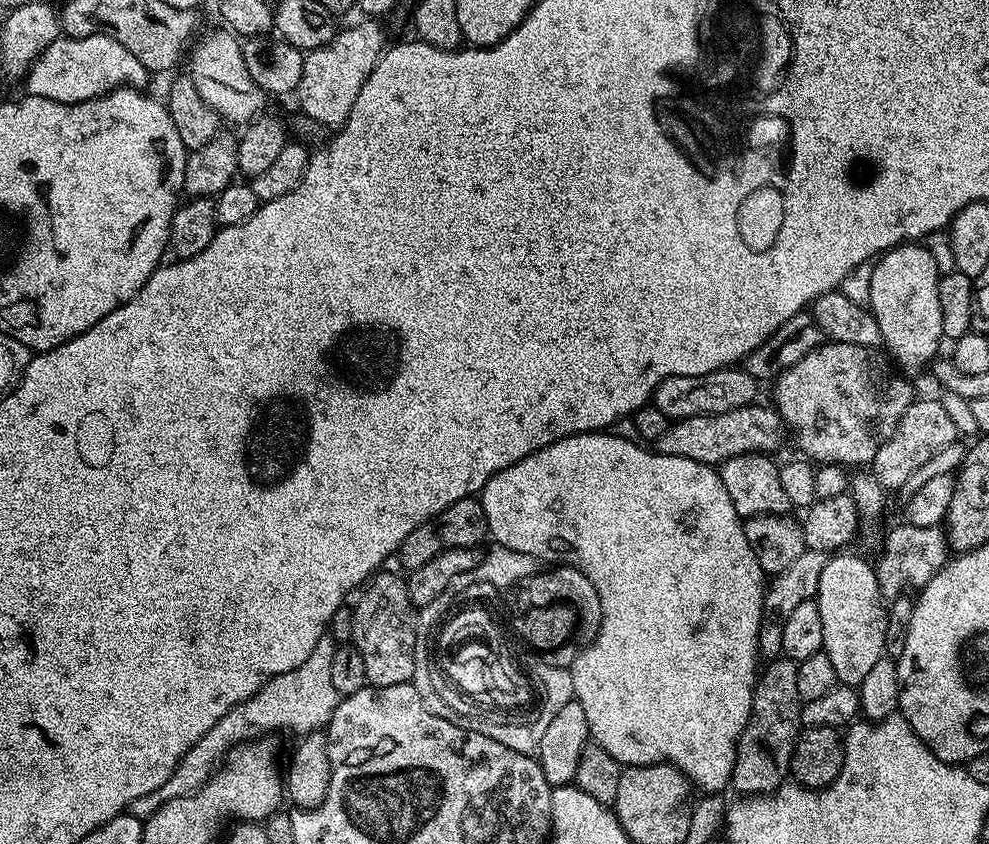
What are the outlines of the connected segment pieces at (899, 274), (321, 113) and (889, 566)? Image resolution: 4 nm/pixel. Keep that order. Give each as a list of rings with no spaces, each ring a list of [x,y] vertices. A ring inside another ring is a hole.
[[[905,242],[883,253],[872,267],[868,306],[878,322],[885,349],[890,350],[897,360],[897,367],[905,373],[916,372],[923,367],[925,369],[937,357],[940,342],[944,340],[941,303],[938,301],[938,282],[941,275],[928,248],[916,242]]]
[[[372,18],[363,22],[365,24],[352,24],[349,28],[341,27],[336,37],[326,42],[326,46],[320,46],[305,55],[298,89],[299,111],[314,118],[321,126],[343,125],[350,110],[354,110],[354,101],[362,91],[366,78],[385,51],[384,32],[376,25],[379,23]]]
[[[901,522],[897,528],[889,530],[884,540],[884,549],[880,557],[874,560],[880,593],[884,595],[885,601],[891,602],[912,590],[908,588],[919,590],[930,582],[930,578],[934,578],[934,574],[943,570],[949,559],[948,538],[943,527],[914,526]]]

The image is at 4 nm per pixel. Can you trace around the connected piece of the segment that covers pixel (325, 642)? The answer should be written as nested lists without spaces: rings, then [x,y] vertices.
[[[324,635],[318,646],[314,646],[314,654],[310,654],[310,658],[302,662],[302,666],[270,678],[270,682],[266,682],[262,690],[218,718],[218,722],[214,722],[214,726],[185,754],[182,762],[178,762],[174,774],[170,774],[170,778],[166,778],[166,782],[162,782],[158,790],[133,802],[131,816],[142,821],[149,820],[166,802],[197,792],[238,744],[259,741],[267,737],[264,736],[267,732],[280,732],[283,728],[289,728],[295,734],[327,729],[330,718],[342,699],[334,690],[334,681],[330,675],[337,647],[331,636]]]

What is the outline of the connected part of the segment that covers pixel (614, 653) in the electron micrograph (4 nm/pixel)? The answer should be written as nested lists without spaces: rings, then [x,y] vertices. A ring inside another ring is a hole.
[[[601,430],[599,432],[583,432],[582,434],[574,434],[573,436],[567,436],[561,440],[556,440],[550,446],[546,446],[542,450],[538,450],[534,454],[530,454],[526,458],[514,462],[510,466],[506,466],[506,470],[495,472],[486,482],[486,486],[483,492],[479,493],[478,498],[486,510],[488,530],[491,539],[495,541],[495,543],[510,547],[511,550],[522,551],[523,554],[530,554],[537,562],[552,560],[548,562],[559,562],[561,565],[577,568],[594,584],[594,588],[598,592],[598,596],[601,599],[602,610],[604,611],[604,621],[601,622],[601,630],[597,634],[596,640],[593,641],[589,647],[581,647],[579,651],[577,651],[576,661],[574,661],[570,669],[572,674],[572,695],[574,699],[580,703],[582,711],[586,714],[586,726],[588,727],[591,743],[602,746],[602,750],[606,750],[606,754],[610,754],[610,758],[614,758],[621,766],[627,766],[629,768],[637,768],[638,766],[646,766],[647,764],[671,762],[684,771],[684,775],[687,776],[688,781],[699,789],[701,793],[720,794],[725,791],[723,789],[724,787],[727,789],[732,783],[732,771],[734,770],[734,762],[736,761],[736,747],[740,741],[742,730],[750,718],[750,710],[752,709],[758,665],[762,660],[760,655],[760,624],[764,621],[766,574],[762,570],[762,566],[758,566],[758,558],[754,558],[754,550],[750,550],[750,542],[746,542],[744,520],[734,510],[734,502],[730,502],[730,494],[726,494],[726,486],[722,486],[720,473],[715,467],[707,464],[699,464],[690,458],[674,458],[670,454],[662,454],[655,450],[649,450],[649,452],[647,452],[647,450],[644,449],[647,447],[645,447],[643,443],[637,442],[635,439],[633,439],[634,441],[627,440],[624,436],[611,436],[612,434],[611,431]]]

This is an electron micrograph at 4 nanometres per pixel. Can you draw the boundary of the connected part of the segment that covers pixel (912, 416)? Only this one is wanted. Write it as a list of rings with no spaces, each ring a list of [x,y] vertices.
[[[913,399],[906,414],[902,414],[894,434],[890,434],[890,438],[880,447],[878,454],[874,454],[870,471],[876,475],[884,489],[903,489],[907,485],[910,474],[914,474],[914,470],[920,469],[928,459],[934,458],[938,450],[957,443],[957,440],[958,433],[955,430],[953,419],[946,414],[945,407],[940,404],[939,399]]]

